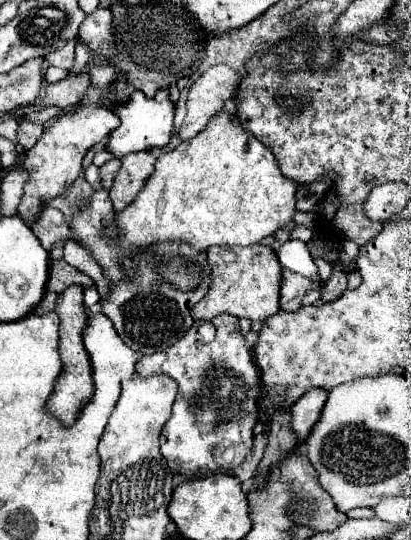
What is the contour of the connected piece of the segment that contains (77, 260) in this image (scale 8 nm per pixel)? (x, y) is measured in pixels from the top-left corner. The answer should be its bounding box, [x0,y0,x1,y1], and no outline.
[64,239,110,301]

